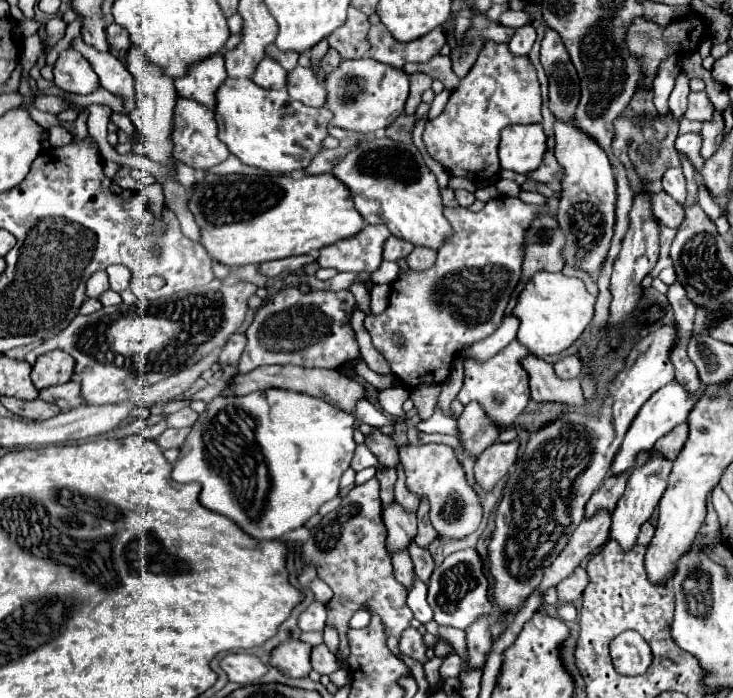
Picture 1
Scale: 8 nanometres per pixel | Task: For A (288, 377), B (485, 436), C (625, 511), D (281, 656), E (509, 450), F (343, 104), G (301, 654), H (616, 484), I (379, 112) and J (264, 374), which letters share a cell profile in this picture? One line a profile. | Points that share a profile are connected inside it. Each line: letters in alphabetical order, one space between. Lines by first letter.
A J
B
C
D G
E
F I
H

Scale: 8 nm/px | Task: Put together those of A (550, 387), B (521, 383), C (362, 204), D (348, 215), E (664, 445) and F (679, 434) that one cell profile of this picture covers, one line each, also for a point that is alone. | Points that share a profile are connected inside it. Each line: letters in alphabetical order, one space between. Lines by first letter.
A
B
C
D
E F

